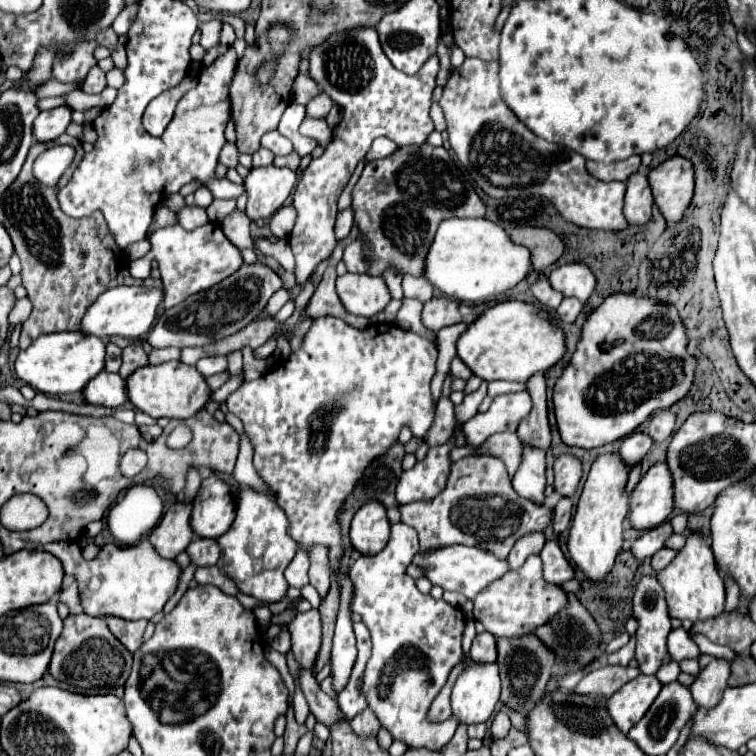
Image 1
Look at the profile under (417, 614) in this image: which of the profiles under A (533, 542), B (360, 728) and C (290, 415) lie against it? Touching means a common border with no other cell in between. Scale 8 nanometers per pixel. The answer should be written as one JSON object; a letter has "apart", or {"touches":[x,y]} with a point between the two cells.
{"A":"apart","B":{"touches":[376,714]},"C":{"touches":[353,588]}}

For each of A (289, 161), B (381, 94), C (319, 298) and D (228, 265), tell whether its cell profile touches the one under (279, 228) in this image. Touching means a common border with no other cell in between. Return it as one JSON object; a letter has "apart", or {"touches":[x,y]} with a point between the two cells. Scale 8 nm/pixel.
{"A":"apart","B":{"touches":[295,220]},"C":"apart","D":"apart"}

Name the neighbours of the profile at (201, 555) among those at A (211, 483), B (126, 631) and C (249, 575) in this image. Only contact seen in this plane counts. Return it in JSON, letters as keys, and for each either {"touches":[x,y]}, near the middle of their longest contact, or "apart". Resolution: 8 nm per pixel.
{"A":{"touches":[205,537]},"B":"apart","C":{"touches":[220,551]}}

